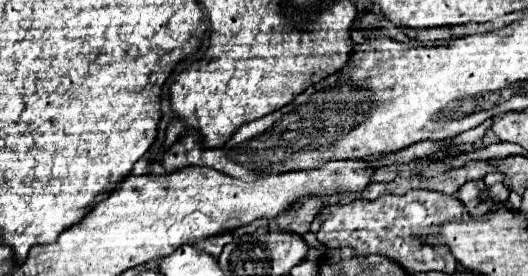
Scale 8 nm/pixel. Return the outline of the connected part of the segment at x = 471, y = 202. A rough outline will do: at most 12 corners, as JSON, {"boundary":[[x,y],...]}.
{"boundary":[[469,181],[457,199],[483,217],[509,199],[503,183]]}

